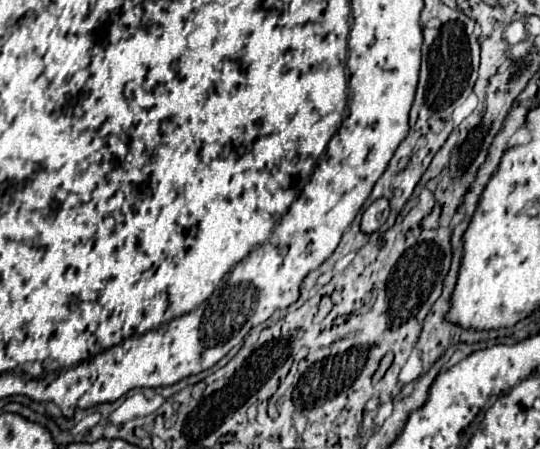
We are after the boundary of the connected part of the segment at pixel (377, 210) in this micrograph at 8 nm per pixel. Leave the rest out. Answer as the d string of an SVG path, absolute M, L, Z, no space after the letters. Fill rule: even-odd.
M377 199L375 203L371 203L361 219L361 231L363 233L375 233L389 217L389 201L387 199Z

